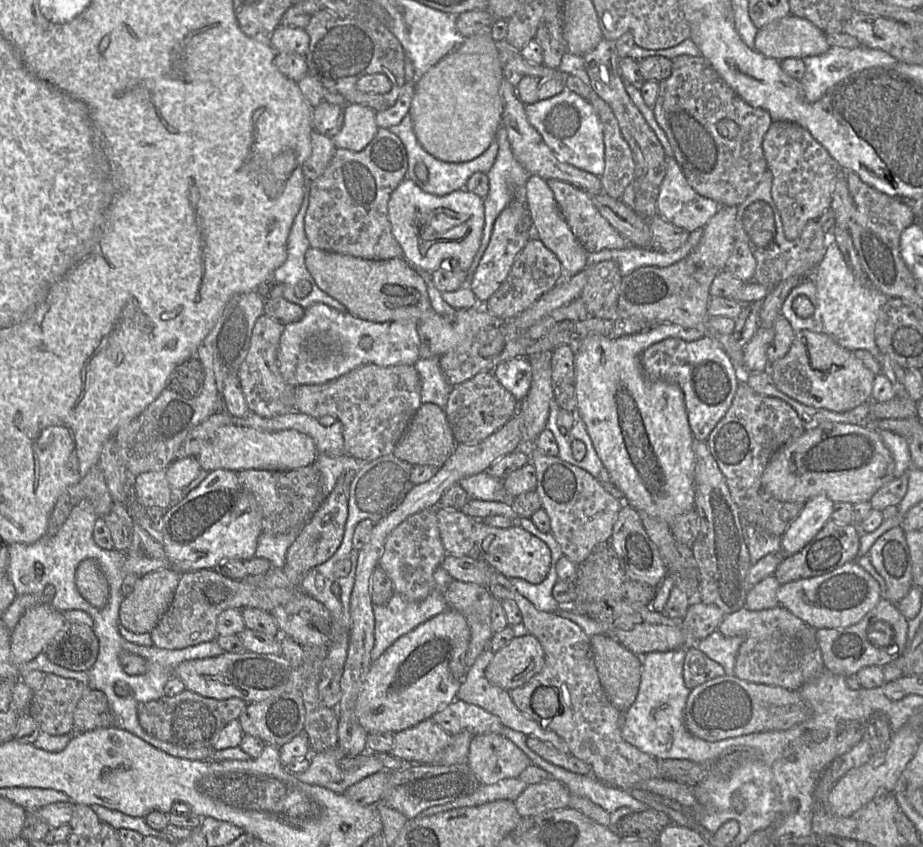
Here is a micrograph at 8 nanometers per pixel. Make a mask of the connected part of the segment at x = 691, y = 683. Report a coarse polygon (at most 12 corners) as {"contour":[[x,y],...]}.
{"contour":[[686,647],[683,679],[687,688],[723,675],[724,668]]}

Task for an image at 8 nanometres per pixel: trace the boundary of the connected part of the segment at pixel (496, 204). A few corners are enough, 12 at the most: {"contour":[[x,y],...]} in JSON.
{"contour":[[507,130],[496,133],[497,157],[486,173],[484,227],[465,285],[488,246],[493,224],[526,187],[530,174],[514,157]]}

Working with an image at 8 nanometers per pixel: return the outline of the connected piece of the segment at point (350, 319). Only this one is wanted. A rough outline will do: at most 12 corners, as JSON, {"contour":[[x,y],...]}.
{"contour":[[316,303],[285,325],[293,385],[366,364],[413,365],[418,323],[372,322]]}

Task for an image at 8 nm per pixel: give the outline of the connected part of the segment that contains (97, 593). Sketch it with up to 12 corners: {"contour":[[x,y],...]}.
{"contour":[[95,559],[79,563],[76,586],[94,607],[108,603],[109,584]]}

